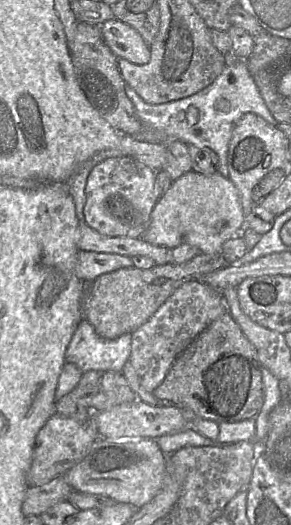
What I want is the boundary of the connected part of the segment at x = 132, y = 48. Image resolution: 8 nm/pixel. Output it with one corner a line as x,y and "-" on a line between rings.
114,18
104,22
100,29
105,43
118,58
138,65
144,65
150,61
150,46
130,25

